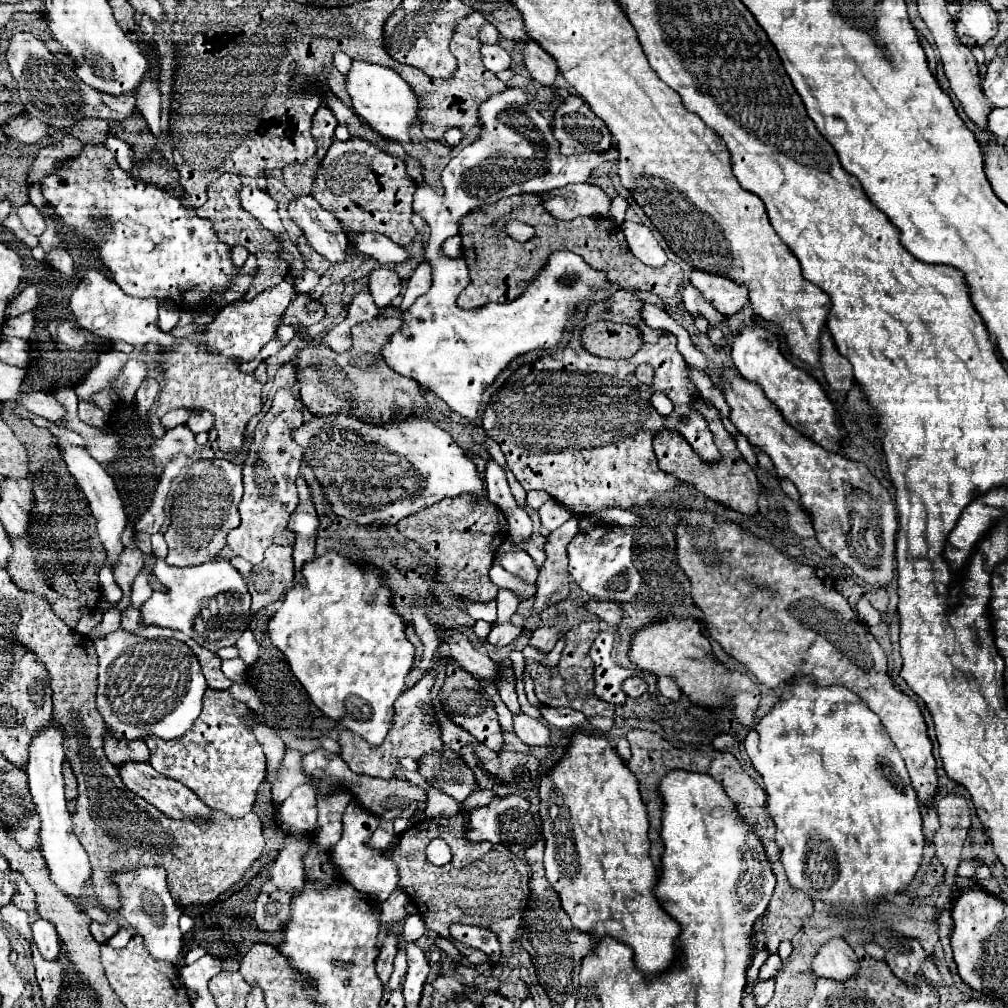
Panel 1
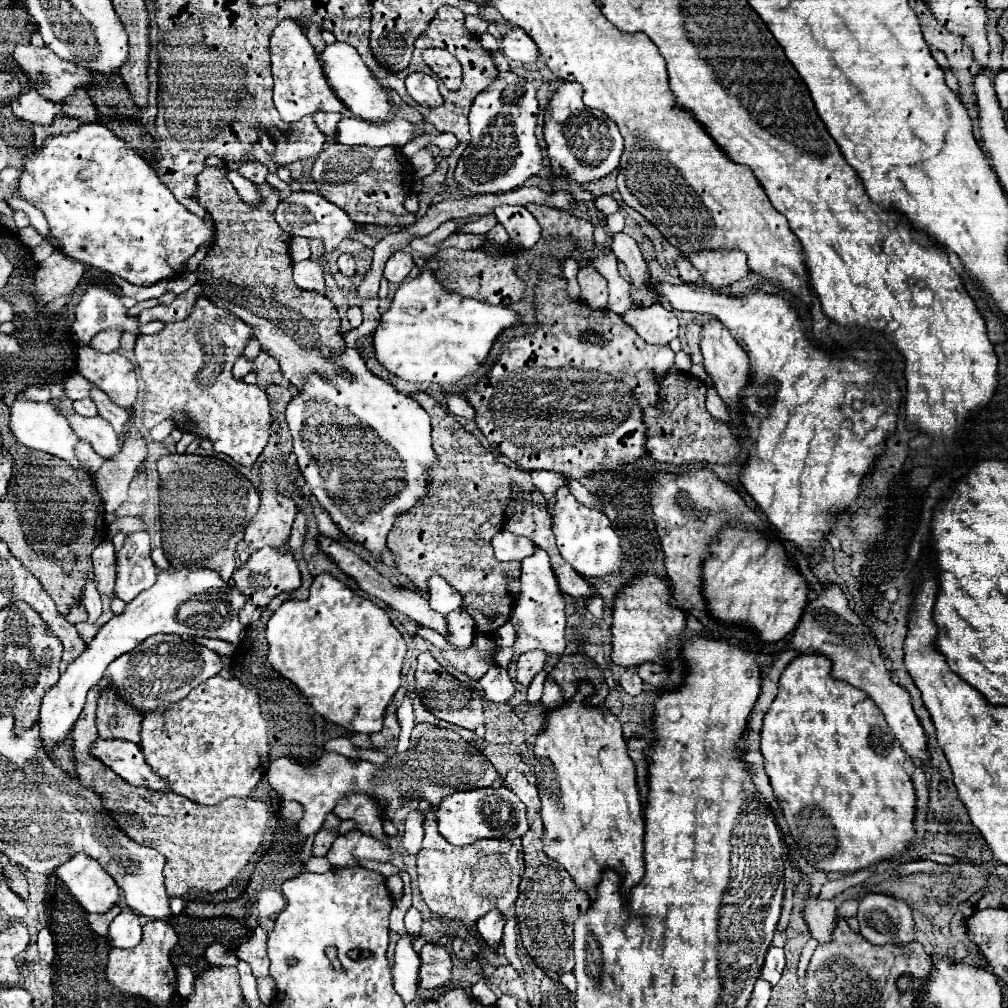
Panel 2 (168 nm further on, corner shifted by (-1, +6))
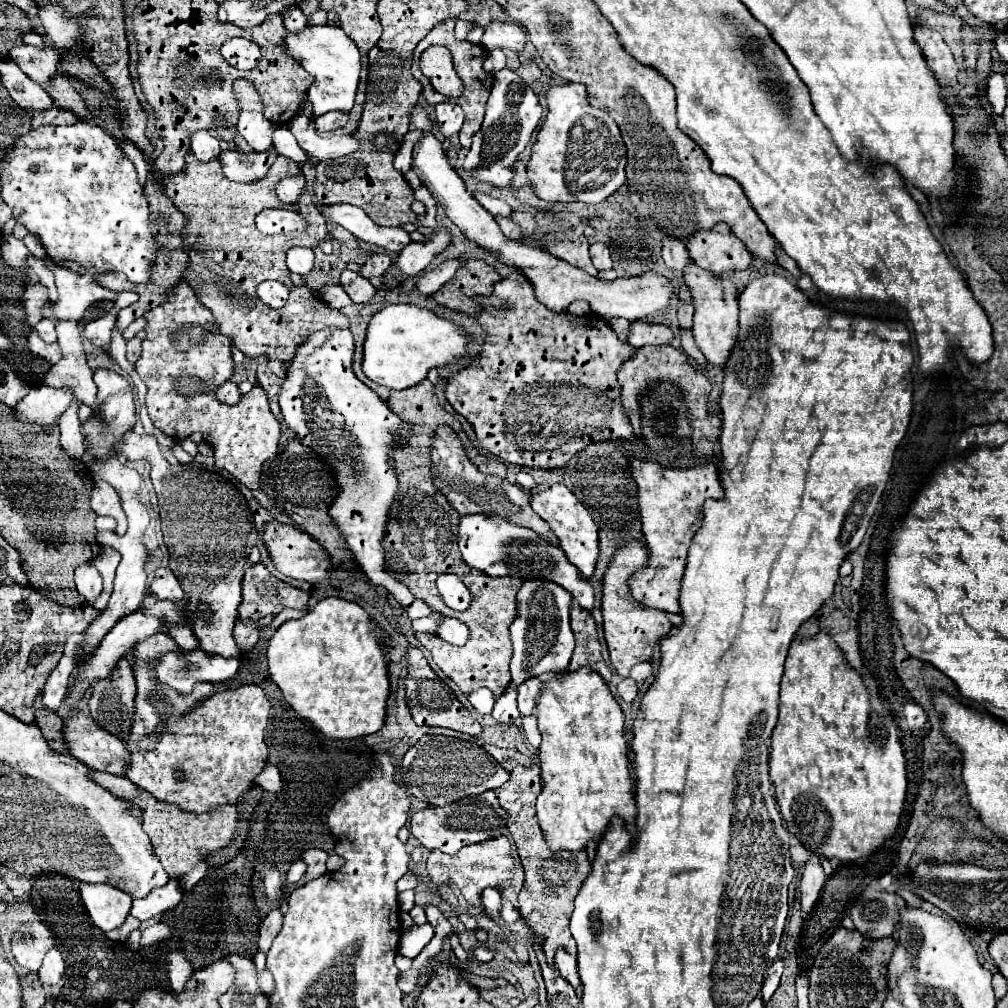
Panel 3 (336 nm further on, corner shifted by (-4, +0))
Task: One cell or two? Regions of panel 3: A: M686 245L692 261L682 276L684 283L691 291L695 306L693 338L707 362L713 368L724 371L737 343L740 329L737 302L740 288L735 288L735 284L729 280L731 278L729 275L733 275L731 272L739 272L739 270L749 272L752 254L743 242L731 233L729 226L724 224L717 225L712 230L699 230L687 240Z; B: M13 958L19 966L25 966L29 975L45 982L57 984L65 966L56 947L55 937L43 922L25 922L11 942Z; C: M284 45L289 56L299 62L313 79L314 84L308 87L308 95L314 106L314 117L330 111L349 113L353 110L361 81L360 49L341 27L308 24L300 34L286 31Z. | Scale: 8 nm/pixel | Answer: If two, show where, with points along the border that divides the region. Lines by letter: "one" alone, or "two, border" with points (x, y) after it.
A: two, border (691, 261), (707, 272), (720, 276), (728, 275)
B: two, border (55, 947), (52, 946), (44, 954), (41, 958), (41, 964), (34, 975)
C: one

